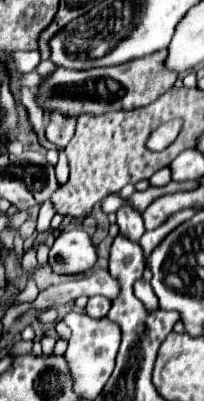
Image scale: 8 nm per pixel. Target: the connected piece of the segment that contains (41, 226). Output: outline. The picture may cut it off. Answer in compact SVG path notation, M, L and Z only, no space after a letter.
M50 200L42 204L39 215L37 219L36 230L37 232L42 232L50 228L51 220L56 214L55 209Z

